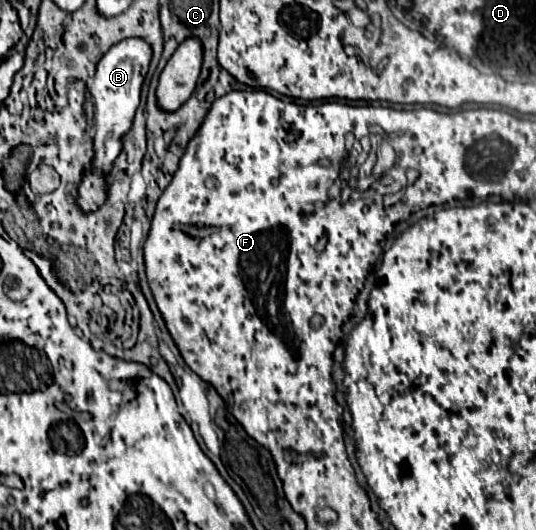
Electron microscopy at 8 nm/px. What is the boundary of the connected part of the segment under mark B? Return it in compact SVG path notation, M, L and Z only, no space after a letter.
M126 38L114 44L96 66L96 76L90 88L90 94L96 106L96 134L94 134L96 156L94 156L94 170L90 174L84 174L80 188L78 188L82 210L96 210L106 200L102 174L110 170L110 162L114 162L114 158L120 154L120 148L122 148L120 138L132 126L134 112L140 104L140 88L146 78L150 60L152 60L152 46L146 40Z

